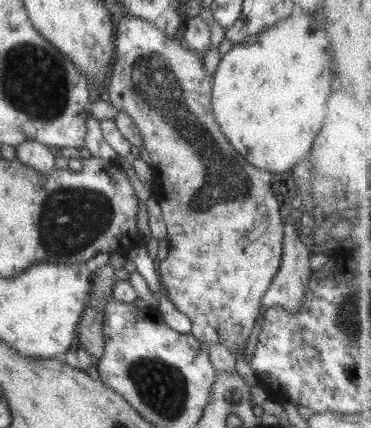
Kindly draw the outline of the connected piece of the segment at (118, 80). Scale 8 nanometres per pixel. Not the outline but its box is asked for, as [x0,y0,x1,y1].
[103,16,283,356]

